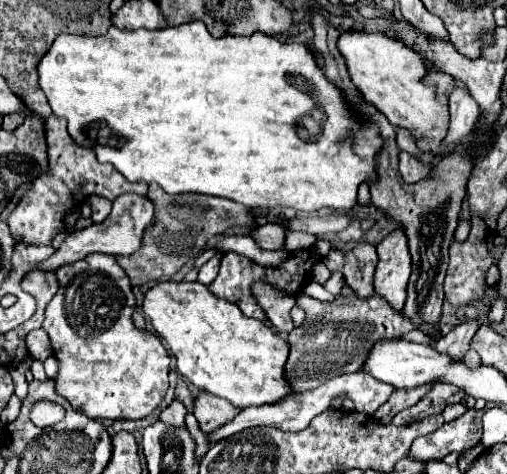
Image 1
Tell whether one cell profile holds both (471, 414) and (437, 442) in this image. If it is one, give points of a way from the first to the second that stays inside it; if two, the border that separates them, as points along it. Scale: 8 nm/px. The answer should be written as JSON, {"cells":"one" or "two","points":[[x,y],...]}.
{"cells":"one","points":[[457,432]]}

